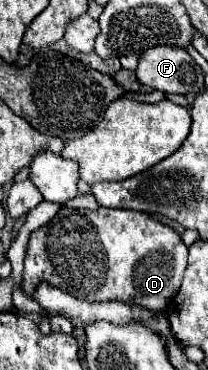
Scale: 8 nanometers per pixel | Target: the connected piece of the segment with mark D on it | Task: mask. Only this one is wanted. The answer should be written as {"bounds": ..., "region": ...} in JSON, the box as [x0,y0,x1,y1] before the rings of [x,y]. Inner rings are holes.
{"bounds":[22,206,188,310],"region":[[[62,206],[58,214],[34,230],[30,234],[28,252],[24,260],[24,280],[22,290],[32,296],[34,286],[38,282],[50,282],[50,286],[56,286],[60,290],[66,290],[76,296],[76,290],[80,296],[84,296],[90,302],[106,302],[106,300],[120,300],[126,304],[140,304],[150,310],[164,310],[174,296],[178,294],[178,288],[182,284],[182,276],[186,270],[186,256],[188,248],[184,246],[182,238],[166,224],[150,218],[144,212],[134,210],[114,210],[114,208],[98,208],[98,210],[72,210]],[[82,232],[94,234],[88,238],[88,246],[84,246]]]}

